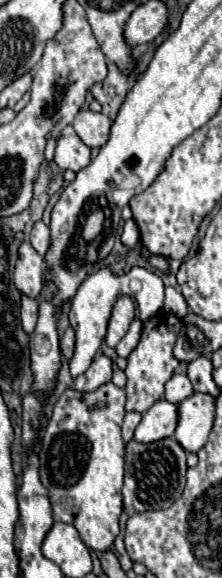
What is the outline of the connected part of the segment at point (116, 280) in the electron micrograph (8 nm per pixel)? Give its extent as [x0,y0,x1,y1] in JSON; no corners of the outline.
[68,267,136,379]

